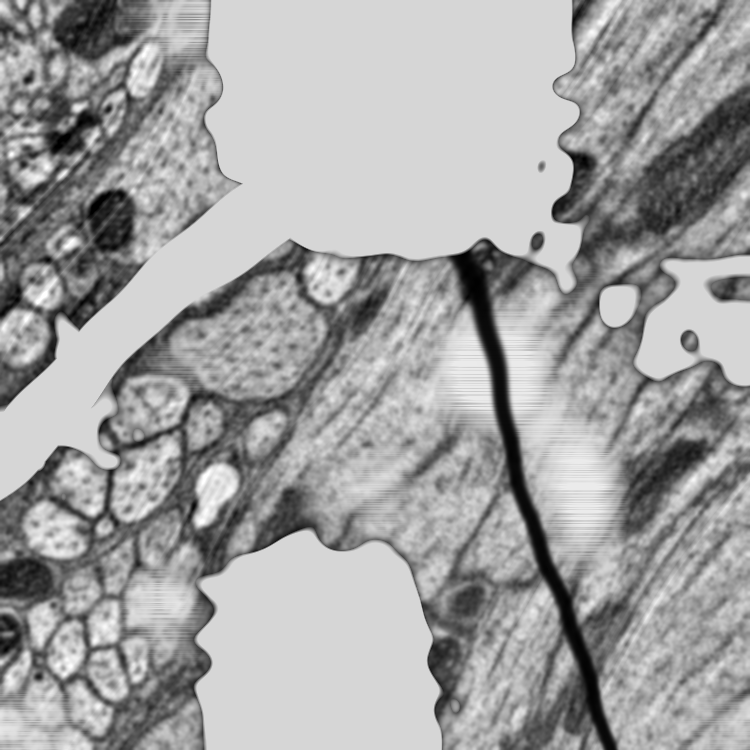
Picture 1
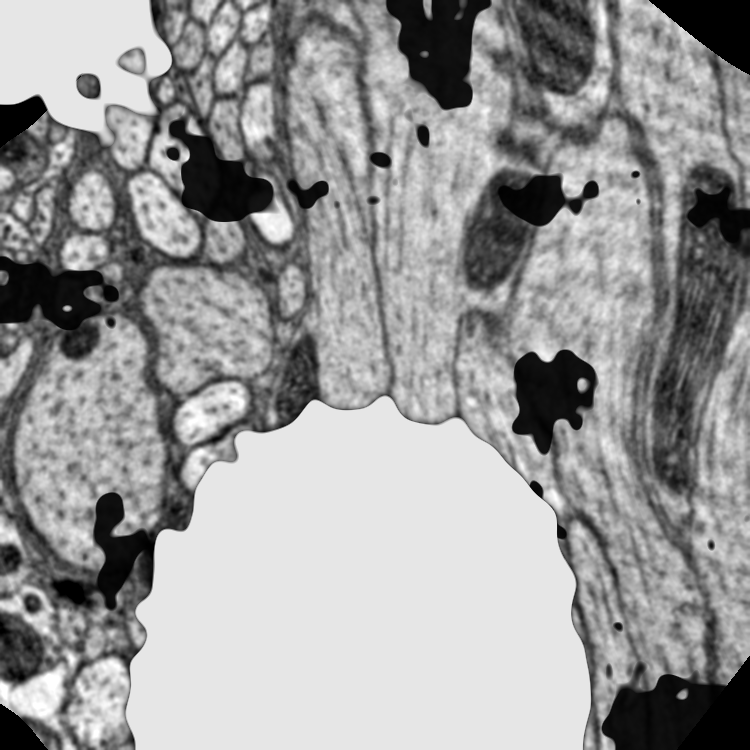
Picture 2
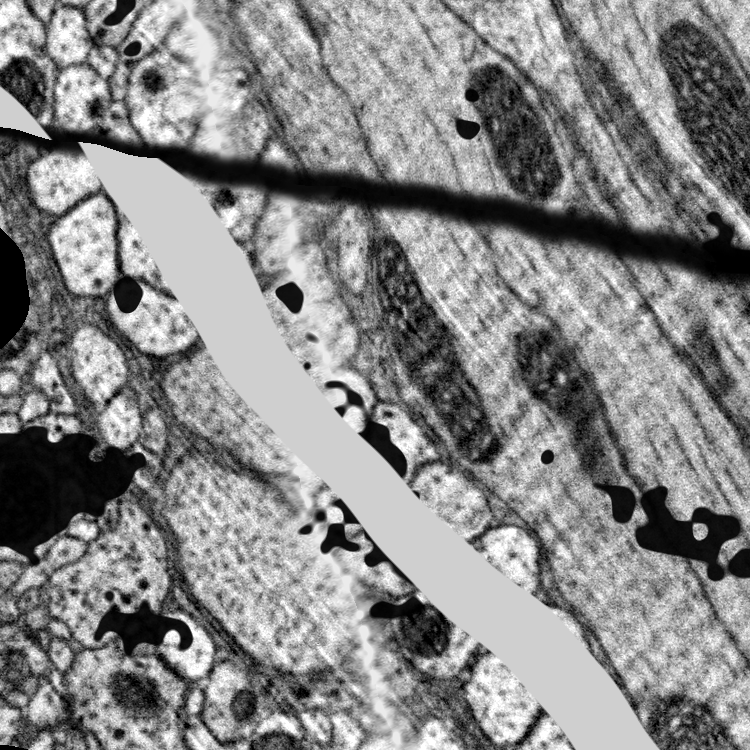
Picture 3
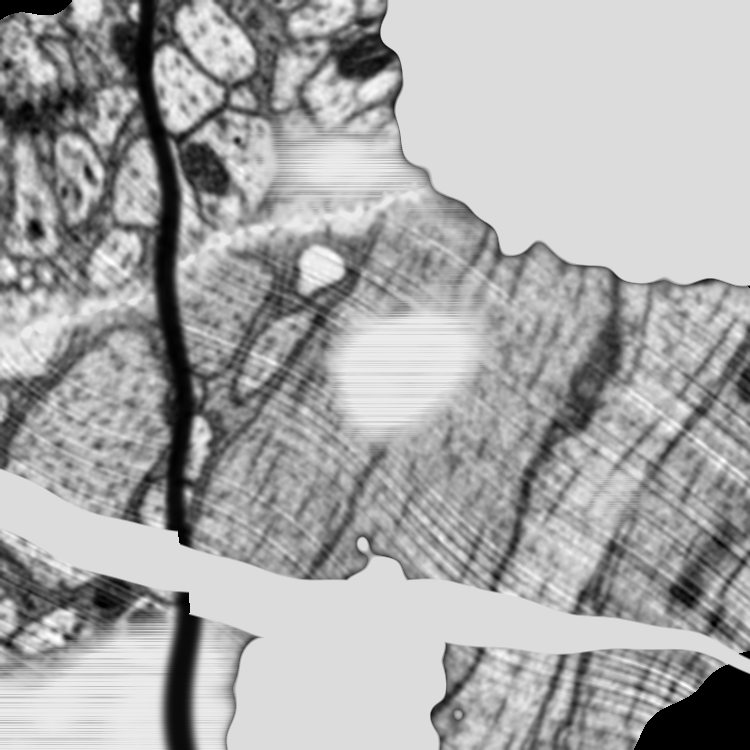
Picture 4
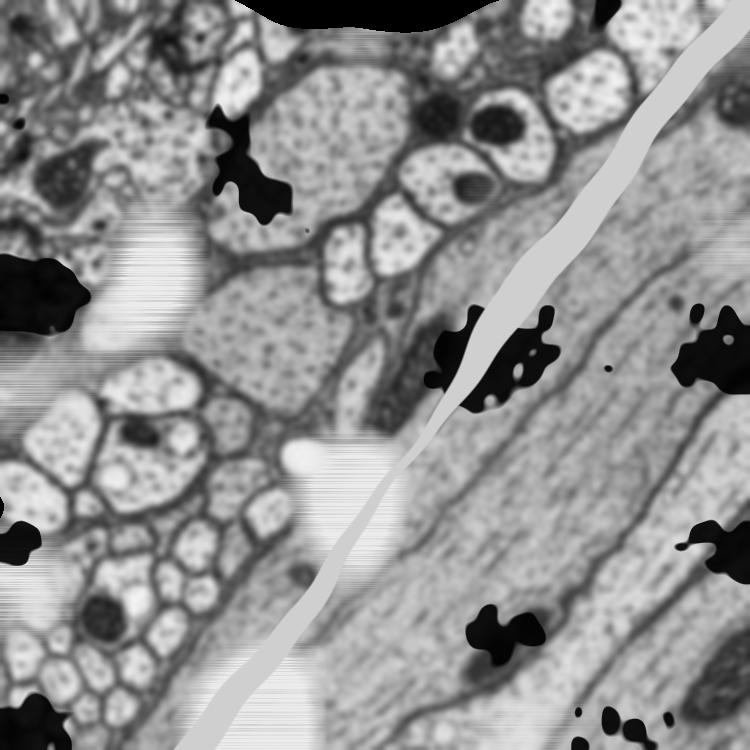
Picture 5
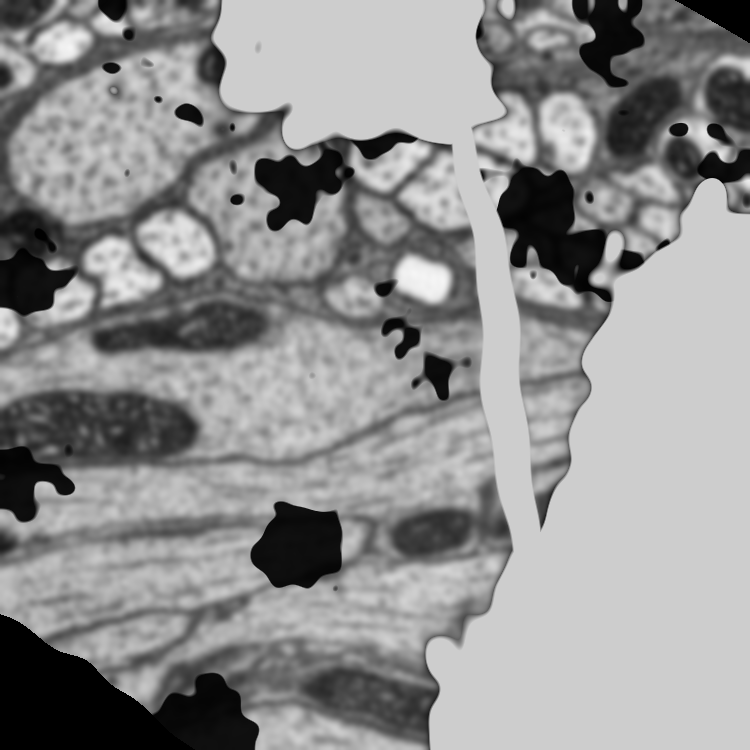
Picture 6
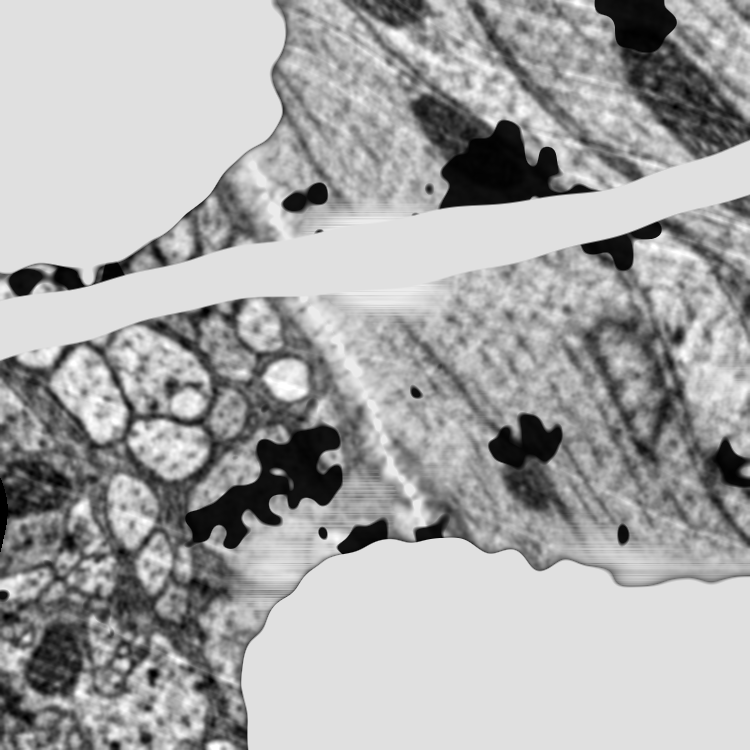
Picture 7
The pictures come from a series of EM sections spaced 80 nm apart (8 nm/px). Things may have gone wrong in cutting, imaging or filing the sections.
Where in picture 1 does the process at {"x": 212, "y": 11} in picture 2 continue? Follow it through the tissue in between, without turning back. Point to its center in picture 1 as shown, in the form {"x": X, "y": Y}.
{"x": 65, "y": 653}

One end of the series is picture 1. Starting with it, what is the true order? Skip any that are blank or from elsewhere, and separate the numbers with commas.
1, 6, 2, 3, 7, 5, 4

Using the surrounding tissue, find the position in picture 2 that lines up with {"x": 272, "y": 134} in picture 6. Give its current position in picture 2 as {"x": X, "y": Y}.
{"x": 160, "y": 317}

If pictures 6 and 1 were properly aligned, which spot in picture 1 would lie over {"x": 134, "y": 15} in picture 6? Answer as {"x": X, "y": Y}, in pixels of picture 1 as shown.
{"x": 101, "y": 123}

